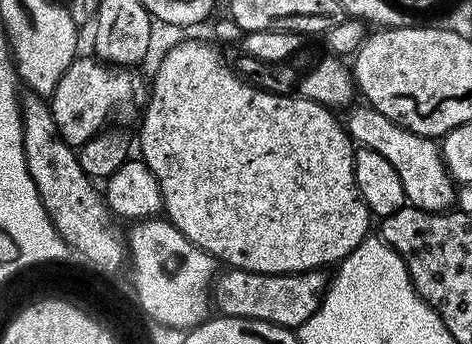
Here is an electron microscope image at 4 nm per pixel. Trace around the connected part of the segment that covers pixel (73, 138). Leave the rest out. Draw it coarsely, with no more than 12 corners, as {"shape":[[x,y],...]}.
{"shape":[[75,58],[48,97],[78,150],[132,107],[137,71]]}

